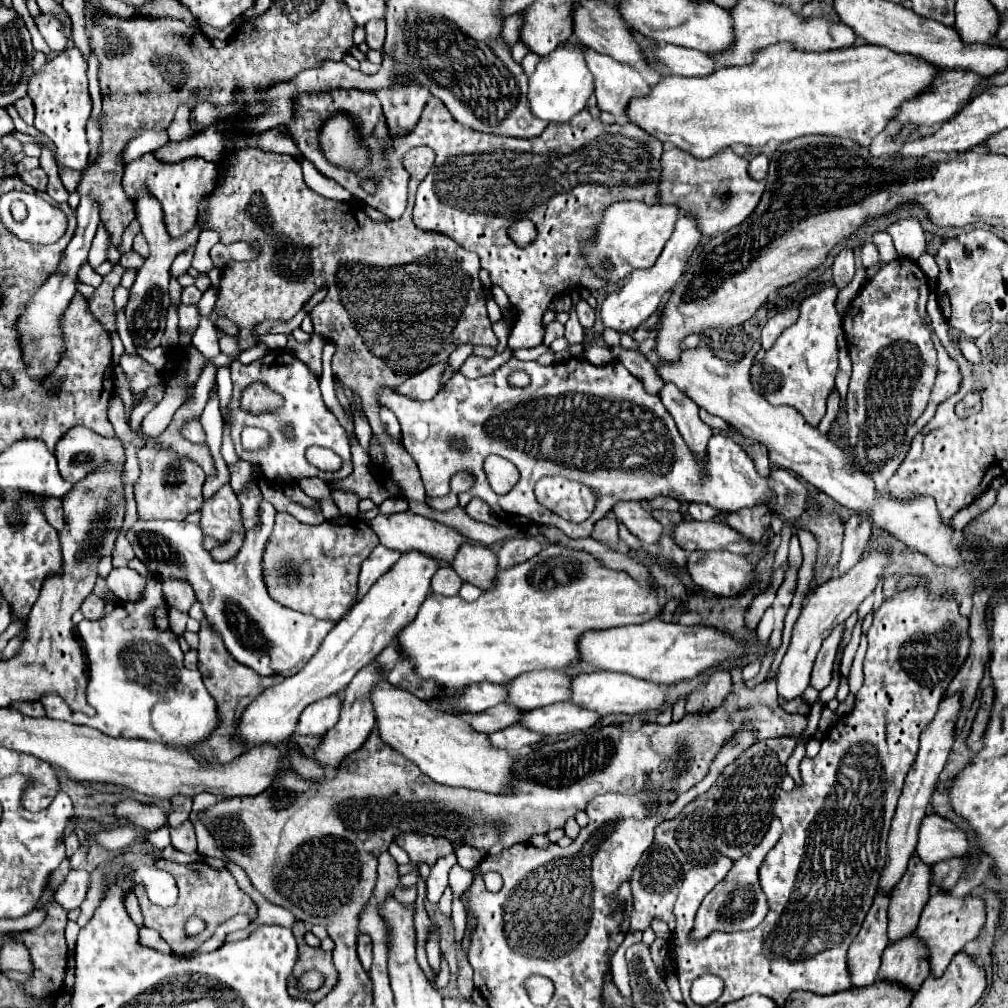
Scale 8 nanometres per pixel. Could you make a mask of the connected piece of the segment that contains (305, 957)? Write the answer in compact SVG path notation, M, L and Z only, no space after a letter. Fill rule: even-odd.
M299 932L299 936L295 936L297 938L297 946L299 946L299 960L297 960L295 968L293 968L293 974L301 972L301 976L303 976L303 972L307 972L307 970L317 970L317 972L321 972L325 976L323 986L319 990L311 990L309 996L307 996L309 1000L319 1002L337 984L337 970L333 966L331 952L325 952L323 948L307 946L305 940L303 940L303 934L305 932Z

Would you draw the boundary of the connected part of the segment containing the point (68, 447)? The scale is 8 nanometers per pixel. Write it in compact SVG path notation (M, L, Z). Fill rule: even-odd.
M89 428L69 430L57 444L55 456L67 482L79 482L105 464L123 464L127 460L119 438L103 438Z

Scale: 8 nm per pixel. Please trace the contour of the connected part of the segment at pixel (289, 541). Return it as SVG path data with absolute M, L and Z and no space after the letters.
M287 512L277 514L275 528L267 544L267 552L263 556L263 578L267 584L267 590L273 600L281 602L287 608L293 608L303 614L311 614L319 620L331 620L339 622L355 604L357 604L357 580L363 560L371 554L371 550L379 544L377 534L373 534L371 526L363 522L361 518L353 516L339 516L337 522L323 522L319 526L301 524L297 518L293 518Z

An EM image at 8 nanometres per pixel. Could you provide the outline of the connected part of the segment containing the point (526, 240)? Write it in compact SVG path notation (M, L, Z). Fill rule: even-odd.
M517 220L515 224L509 226L509 238L517 246L529 246L537 236L537 228L531 220Z

